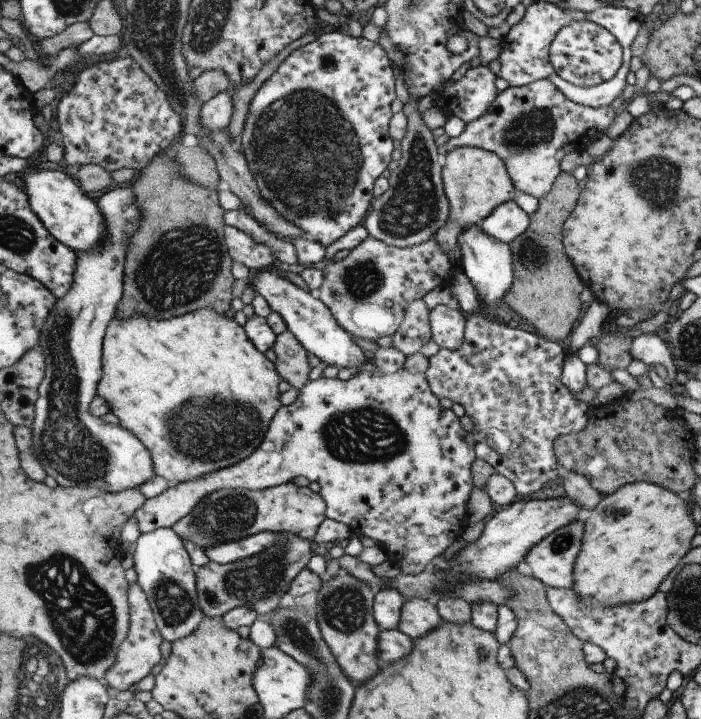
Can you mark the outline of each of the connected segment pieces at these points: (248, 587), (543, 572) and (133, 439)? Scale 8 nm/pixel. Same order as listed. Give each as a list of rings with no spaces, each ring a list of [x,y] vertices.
[[[287,530],[277,533],[277,536],[277,544],[265,548],[257,556],[231,564],[209,561],[205,566],[197,568],[198,599],[207,617],[224,617],[235,608],[251,606],[259,617],[263,618],[281,606],[283,597],[289,593],[291,582],[307,568],[314,552],[311,552],[312,539],[303,538]]]
[[[575,520],[531,548],[524,562],[531,566],[533,577],[548,587],[573,589],[575,560],[585,531],[583,524],[583,521]]]
[[[119,186],[109,189],[98,198],[98,205],[107,220],[107,242],[93,252],[85,252],[79,258],[79,280],[65,298],[55,302],[55,312],[49,311],[42,324],[41,350],[46,353],[46,375],[39,386],[39,400],[35,403],[35,422],[32,426],[31,450],[46,474],[52,476],[58,485],[70,487],[75,485],[95,485],[99,490],[118,493],[135,489],[149,481],[155,474],[152,454],[137,436],[133,436],[123,426],[107,424],[105,420],[91,414],[91,402],[98,396],[99,380],[103,376],[103,344],[111,322],[118,314],[117,306],[124,295],[126,278],[127,248],[131,236],[141,228],[141,212],[137,206],[137,194],[133,187]]]

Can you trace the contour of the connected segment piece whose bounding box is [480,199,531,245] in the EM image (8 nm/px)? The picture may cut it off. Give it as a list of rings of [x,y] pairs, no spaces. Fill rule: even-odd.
[[[514,199],[495,208],[495,211],[480,226],[489,236],[510,245],[529,230],[531,215],[527,214],[523,208],[519,208],[519,204]]]

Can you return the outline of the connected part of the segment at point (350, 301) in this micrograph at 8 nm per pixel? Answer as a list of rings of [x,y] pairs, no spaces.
[[[373,236],[367,238],[357,245],[350,253],[340,261],[326,263],[324,269],[324,281],[316,295],[334,313],[338,323],[353,336],[363,338],[363,340],[379,340],[383,336],[393,336],[399,330],[407,307],[417,300],[424,300],[425,296],[441,288],[442,285],[452,284],[457,271],[456,264],[452,257],[447,256],[441,250],[441,244],[437,239],[429,240],[419,246],[408,246],[407,248],[397,248],[389,246],[382,240],[377,240]]]

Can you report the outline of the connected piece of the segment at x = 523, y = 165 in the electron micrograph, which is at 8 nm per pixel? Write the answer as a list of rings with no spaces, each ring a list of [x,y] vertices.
[[[541,79],[529,86],[509,86],[499,93],[497,100],[483,116],[470,122],[461,136],[450,137],[445,146],[448,153],[465,146],[481,147],[497,153],[505,162],[511,180],[514,180],[519,192],[531,194],[540,200],[553,190],[555,181],[562,172],[561,160],[573,150],[591,148],[591,144],[599,140],[599,136],[607,136],[607,132],[611,132],[611,124],[615,124],[616,114],[616,110],[611,106],[591,108],[575,104],[575,101],[565,96],[551,80]]]

